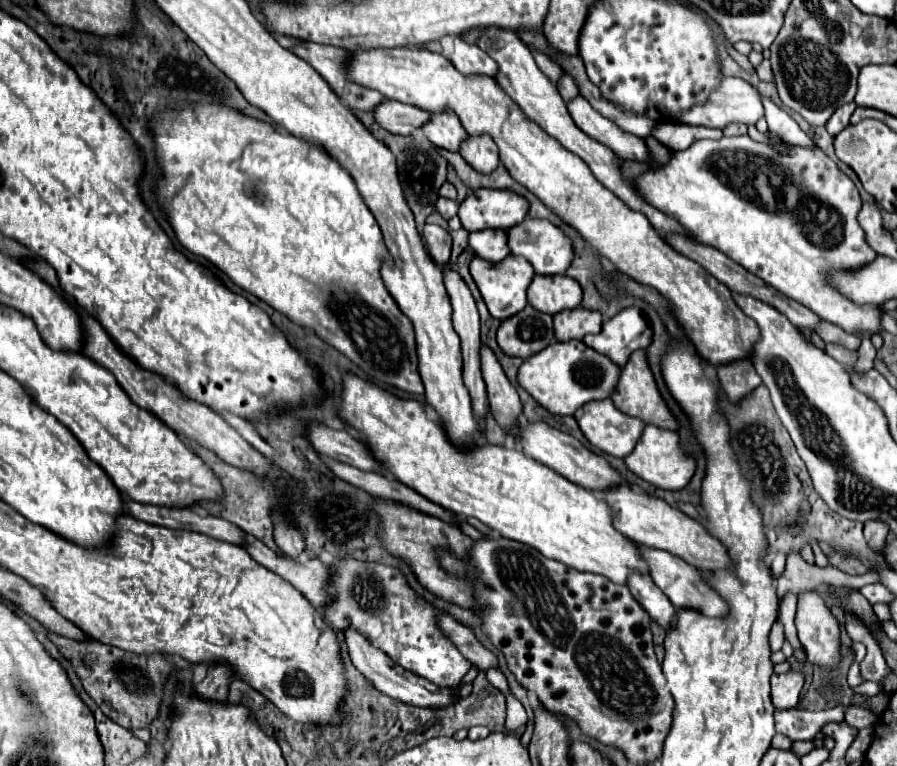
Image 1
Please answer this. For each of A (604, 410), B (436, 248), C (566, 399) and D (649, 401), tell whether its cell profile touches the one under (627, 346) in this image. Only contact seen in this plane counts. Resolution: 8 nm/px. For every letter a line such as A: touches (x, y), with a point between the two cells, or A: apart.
A: apart
B: apart
C: touches (602, 353)
D: touches (631, 355)

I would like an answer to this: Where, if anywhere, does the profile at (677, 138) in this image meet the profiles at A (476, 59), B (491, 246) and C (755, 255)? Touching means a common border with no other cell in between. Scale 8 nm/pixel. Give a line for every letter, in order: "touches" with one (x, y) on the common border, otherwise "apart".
A: apart
B: apart
C: touches (700, 140)

